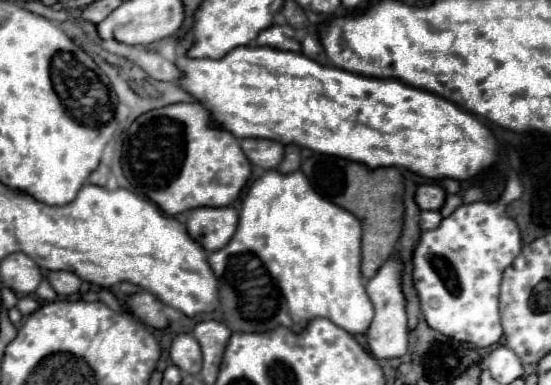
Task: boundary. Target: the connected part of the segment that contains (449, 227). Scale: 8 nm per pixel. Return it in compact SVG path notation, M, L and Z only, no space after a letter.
M512 172L507 189L497 202L459 206L433 230L421 232L413 250L413 286L425 322L443 336L489 348L503 336L499 318L499 286L503 270L523 248L521 232L505 214L505 206L521 197L522 184Z

